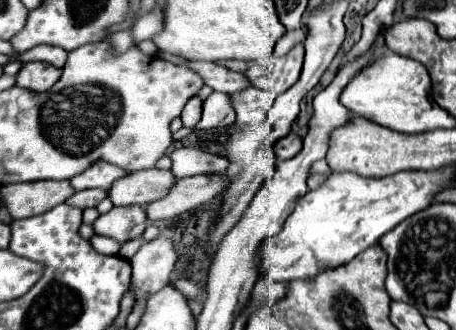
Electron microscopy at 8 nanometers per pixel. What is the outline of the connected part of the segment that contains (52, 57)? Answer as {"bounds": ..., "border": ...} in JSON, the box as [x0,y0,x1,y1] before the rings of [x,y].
{"bounds":[19,45,67,67],"border":[[[37,45],[35,49],[29,49],[27,53],[21,53],[19,59],[23,63],[31,63],[31,61],[45,61],[51,63],[55,67],[63,67],[65,59],[67,59],[67,51],[61,47],[53,47],[53,45]]]}

